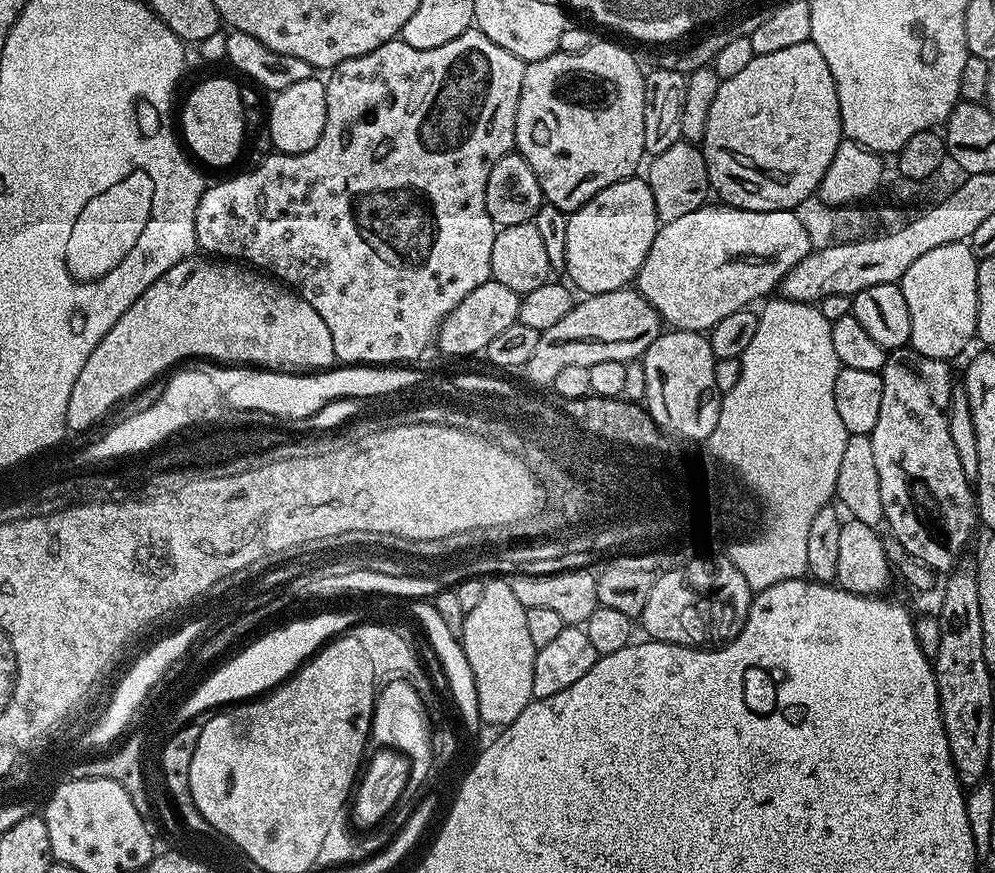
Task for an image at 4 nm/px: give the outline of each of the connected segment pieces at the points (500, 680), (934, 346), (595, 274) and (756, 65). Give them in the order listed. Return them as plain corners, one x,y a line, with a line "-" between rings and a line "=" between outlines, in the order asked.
492,578
485,583
478,606
464,617
464,654
474,674
481,725
512,724
534,697
534,658
537,648
530,642
526,608
510,590
507,579
=
959,240
929,250
906,270
899,285
910,309
910,346
915,352
952,362
971,340
977,339
979,269
971,243
=
629,178
606,186
569,215
564,268
571,287
594,296
629,287
646,262
657,227
656,203
647,179
=
811,40
798,42
798,46
789,46
786,50
774,50
774,54
753,55
739,74
734,74
734,78
721,80
718,86
718,94
714,94
714,106
710,106
710,118
706,118
706,134
703,143
708,144
704,152
704,161
708,171
708,183
711,191
721,196
723,203
729,208
741,208
748,211
764,212
786,212
799,209
799,204
808,195
815,193
819,189
822,178
834,162
834,154
838,150
842,139
840,130
840,111
838,110
838,94
834,86
834,78
830,74
830,66
826,66
826,58
822,58
822,50
813,44

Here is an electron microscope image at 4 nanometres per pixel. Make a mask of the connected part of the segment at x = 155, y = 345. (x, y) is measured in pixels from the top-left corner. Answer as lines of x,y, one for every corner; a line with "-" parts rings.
193,254
178,262
178,266
170,266
170,270
149,286
138,302
134,302
134,306
130,306
114,326
110,326
110,330
106,330
102,342
94,346
94,354
86,358
86,366
82,366
78,379
74,381
74,390
70,390
70,402
66,406
67,431
86,431
119,400
134,395
155,376
162,375
171,364
187,356
209,356
212,359
209,361
227,362
232,366
259,366
264,370
295,370
297,373
331,369
337,363
330,330
310,302
243,263

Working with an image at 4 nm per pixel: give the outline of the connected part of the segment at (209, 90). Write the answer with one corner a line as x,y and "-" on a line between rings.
212,76
202,81
185,98
184,109
179,109
178,128
187,151
201,165
224,168
234,163
244,148
244,100
239,86
228,76

